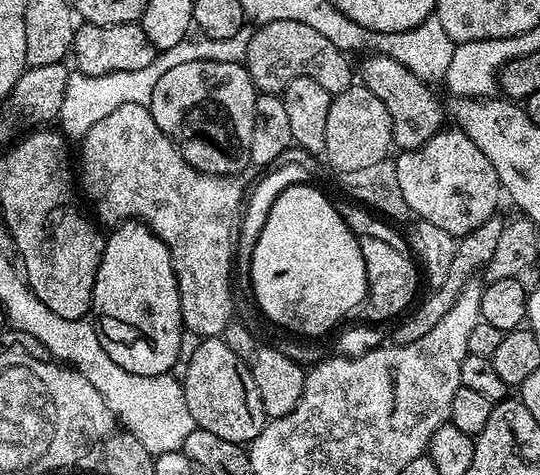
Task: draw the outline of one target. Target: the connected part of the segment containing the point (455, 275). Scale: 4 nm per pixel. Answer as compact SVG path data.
M497 216L488 218L486 222L479 224L479 228L475 228L475 232L466 234L464 238L458 241L455 260L451 260L451 272L447 272L447 280L443 280L441 286L429 292L433 294L427 295L425 299L422 297L420 301L396 323L398 326L393 330L392 339L396 345L405 346L408 342L419 340L419 336L427 336L427 332L431 332L431 328L435 328L435 324L439 324L439 320L443 320L443 316L451 310L451 304L455 304L459 292L463 292L470 285L469 277L471 277L476 270L478 273L478 271L492 260L495 254L495 243L499 241L499 232L503 232L503 228L505 227L505 222L499 219L500 217Z

